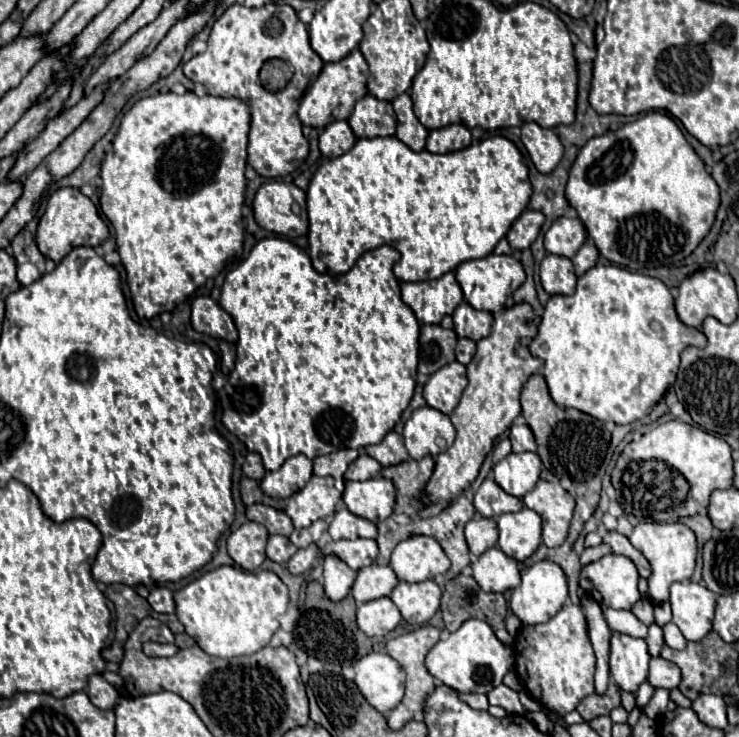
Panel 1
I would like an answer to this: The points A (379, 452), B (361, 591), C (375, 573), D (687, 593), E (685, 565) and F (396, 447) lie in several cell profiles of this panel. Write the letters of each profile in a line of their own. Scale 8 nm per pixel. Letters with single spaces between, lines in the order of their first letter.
A F
B C
D
E

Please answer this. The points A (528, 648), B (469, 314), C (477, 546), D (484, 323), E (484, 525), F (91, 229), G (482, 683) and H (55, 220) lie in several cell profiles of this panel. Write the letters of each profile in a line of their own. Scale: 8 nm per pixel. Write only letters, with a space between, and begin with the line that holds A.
A
B D
C E
F H
G

